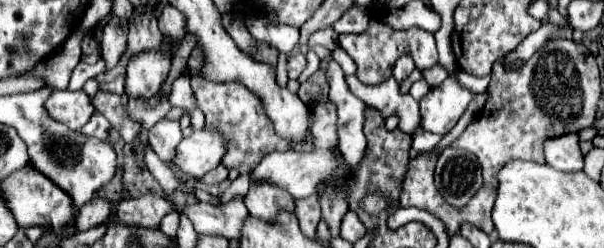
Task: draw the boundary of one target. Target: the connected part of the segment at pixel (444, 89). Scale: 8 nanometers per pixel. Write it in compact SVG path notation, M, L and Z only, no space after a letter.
M451 75L421 99L421 129L445 135L445 131L451 131L465 113L474 96Z

